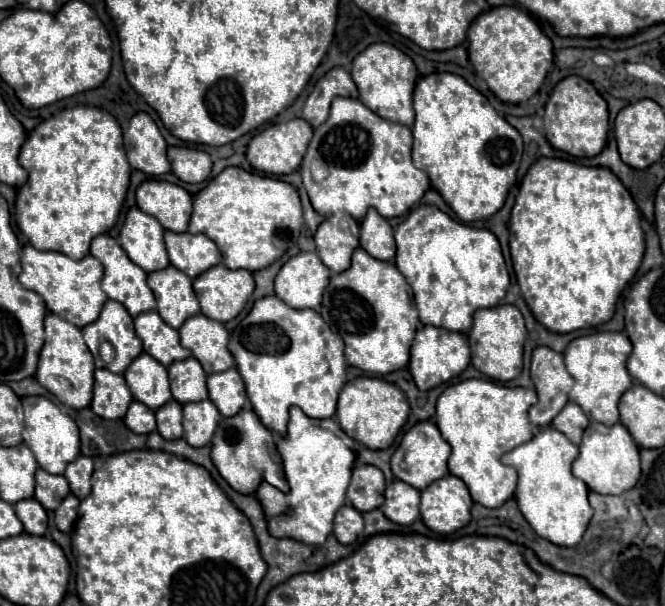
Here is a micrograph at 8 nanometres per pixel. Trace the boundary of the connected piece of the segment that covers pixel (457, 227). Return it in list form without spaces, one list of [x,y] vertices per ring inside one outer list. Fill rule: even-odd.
[[[418,205],[398,225],[394,239],[398,245],[396,267],[414,291],[414,301],[420,313],[420,321],[424,325],[434,325],[456,333],[468,333],[472,327],[474,311],[482,307],[496,307],[500,299],[506,295],[506,289],[510,284],[508,269],[502,257],[500,243],[488,229],[468,227],[432,205]]]

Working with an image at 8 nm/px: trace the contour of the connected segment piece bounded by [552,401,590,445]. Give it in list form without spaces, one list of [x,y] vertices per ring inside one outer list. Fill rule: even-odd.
[[[568,403],[552,421],[552,427],[556,427],[558,431],[562,431],[572,443],[580,443],[584,429],[588,427],[590,419],[584,415],[584,411],[576,405],[576,403]]]

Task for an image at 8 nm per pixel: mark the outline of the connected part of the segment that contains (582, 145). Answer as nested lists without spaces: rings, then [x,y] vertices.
[[[576,75],[566,77],[554,87],[546,103],[544,127],[546,139],[554,149],[572,157],[596,157],[604,149],[608,137],[608,105],[590,81]]]

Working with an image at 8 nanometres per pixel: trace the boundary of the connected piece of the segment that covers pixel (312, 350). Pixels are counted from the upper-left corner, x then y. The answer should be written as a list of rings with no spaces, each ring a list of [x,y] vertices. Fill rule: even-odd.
[[[276,295],[258,299],[240,327],[232,333],[228,349],[234,355],[236,367],[244,379],[248,399],[260,421],[270,431],[286,435],[288,411],[290,407],[300,407],[312,419],[330,419],[336,413],[336,403],[340,389],[346,383],[346,359],[344,359],[344,341],[336,335],[324,319],[312,309],[292,309]]]

